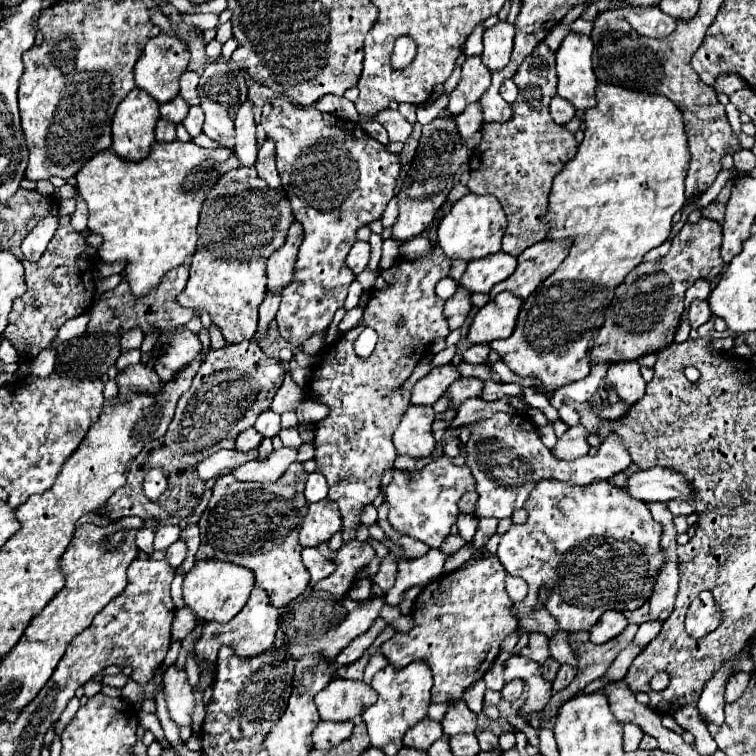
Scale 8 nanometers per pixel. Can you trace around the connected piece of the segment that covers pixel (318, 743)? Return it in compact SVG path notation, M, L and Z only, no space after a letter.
M320 720L312 732L314 748L328 750L328 748L340 744L342 740L346 740L352 734L352 728L354 728L352 722L324 722L324 720Z

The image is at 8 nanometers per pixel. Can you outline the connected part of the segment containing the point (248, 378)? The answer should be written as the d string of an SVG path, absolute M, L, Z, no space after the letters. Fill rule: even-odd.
M244 340L240 344L228 344L220 350L208 350L192 380L192 386L188 388L188 392L184 392L180 396L180 400L176 404L176 414L166 430L166 434L158 440L148 442L148 446L144 446L144 450L136 456L136 460L130 466L128 484L124 484L120 490L116 490L116 494L112 494L112 498L108 500L108 518L118 520L122 516L139 516L142 519L154 518L159 524L178 524L182 518L190 516L204 492L204 482L198 480L198 476L194 472L196 462L204 460L206 456L214 454L220 448L234 448L234 438L240 432L244 432L246 428L250 428L262 410L270 408L270 402L284 380L284 372L286 370L282 368L282 364L276 358L268 356L254 340ZM160 466L170 472L168 488L156 502L152 502L144 496L142 482L150 468L160 468Z

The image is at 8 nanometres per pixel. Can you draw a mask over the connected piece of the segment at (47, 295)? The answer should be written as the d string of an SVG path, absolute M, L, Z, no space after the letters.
M70 216L66 218L60 218L60 224L58 224L58 230L54 234L54 238L50 240L46 252L42 254L42 258L38 262L26 262L26 294L16 298L14 300L14 306L12 306L12 312L8 315L8 326L4 330L4 336L10 340L10 344L16 348L16 352L20 354L20 358L24 360L30 360L34 356L38 356L42 350L50 348L56 340L56 334L58 334L58 328L74 318L74 316L80 316L82 312L88 310L88 306L92 304L92 298L94 298L94 268L92 264L88 262L86 254L84 254L84 248L86 248L86 240L82 234L78 234L72 226L70 226Z

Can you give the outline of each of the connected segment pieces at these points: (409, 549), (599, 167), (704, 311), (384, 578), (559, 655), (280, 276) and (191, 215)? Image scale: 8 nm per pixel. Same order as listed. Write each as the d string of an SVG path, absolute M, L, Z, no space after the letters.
M383 501L383 503L378 507L378 516L380 516L380 526L382 526L382 530L388 534L388 538L390 540L394 540L398 546L400 546L400 550L406 554L406 556L410 556L410 558L418 558L418 556L422 556L422 554L426 554L428 552L428 546L424 544L424 542L418 542L418 540L414 540L414 538L408 538L408 536L402 536L402 534L396 534L390 526L388 526L388 522L386 522L386 514L388 514L388 504Z
M598 84L596 100L596 106L584 112L584 140L576 156L554 178L548 210L542 218L548 224L546 240L566 240L572 236L570 252L558 270L524 300L512 336L490 344L514 374L540 380L548 392L588 376L586 350L604 324L604 312L616 286L642 262L648 250L660 246L670 236L672 216L686 202L684 178L690 154L686 150L682 112L660 94L632 92L614 84Z
M694 300L688 308L688 322L690 322L690 328L698 328L702 326L704 322L708 322L712 316L710 308L708 308L708 302L706 300Z
M384 556L382 564L380 564L380 570L372 576L372 580L382 588L382 592L388 592L394 586L394 582L396 582L396 572L398 572L396 560Z
M558 634L558 636L550 638L550 648L554 648L552 658L554 658L556 662L560 662L562 666L564 666L564 664L568 664L568 666L578 666L578 656L576 656L576 652L568 646L564 634Z
M292 222L284 246L280 246L266 262L268 290L282 290L286 284L292 282L294 262L296 262L296 254L302 238L304 238L302 226L298 226L298 222Z
M172 140L154 142L144 162L128 162L112 150L104 150L80 168L76 188L90 212L88 230L104 238L98 256L106 264L126 262L122 276L128 280L134 298L150 294L168 270L192 260L200 206L220 178L214 164L232 156L234 150L226 146L200 148L194 142Z

